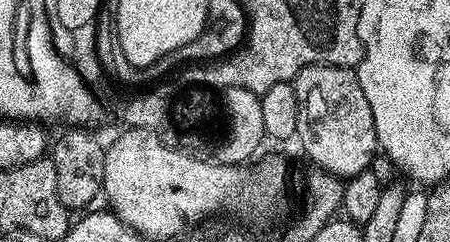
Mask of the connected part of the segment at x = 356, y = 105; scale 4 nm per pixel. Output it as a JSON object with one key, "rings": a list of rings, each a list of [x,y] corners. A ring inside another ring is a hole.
{"rings":[[[311,65],[299,73],[294,84],[300,108],[296,137],[305,155],[313,161],[311,164],[341,179],[370,169],[378,154],[374,111],[370,111],[370,103],[366,103],[355,68]]]}

